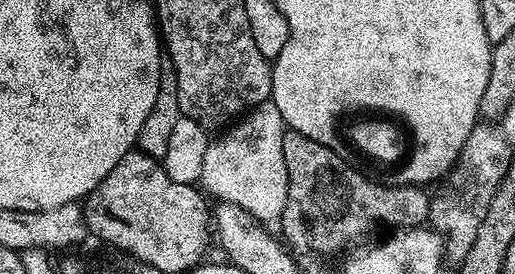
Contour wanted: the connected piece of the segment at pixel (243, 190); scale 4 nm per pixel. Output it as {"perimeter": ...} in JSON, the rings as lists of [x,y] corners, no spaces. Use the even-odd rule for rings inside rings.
{"perimeter":[[[268,99],[244,114],[205,151],[199,177],[202,190],[216,200],[241,207],[256,222],[278,222],[288,202],[288,168],[284,157],[286,125],[275,102]]]}

